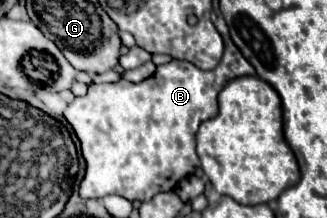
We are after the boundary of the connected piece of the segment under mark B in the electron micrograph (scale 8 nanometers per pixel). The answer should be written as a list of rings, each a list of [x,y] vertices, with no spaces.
[[[216,21],[220,35],[224,35],[224,55],[222,61],[214,71],[202,71],[188,61],[170,61],[160,65],[156,73],[134,85],[126,79],[118,83],[104,83],[104,85],[90,85],[84,97],[76,97],[64,111],[64,117],[76,131],[82,143],[82,155],[86,159],[86,175],[80,183],[80,197],[94,197],[102,199],[106,195],[120,195],[130,201],[148,201],[160,191],[174,191],[178,181],[192,175],[194,169],[200,165],[196,155],[196,131],[202,121],[214,117],[218,113],[216,97],[220,89],[244,75],[254,75],[254,67],[242,57],[238,47],[232,43],[228,35],[228,27],[224,21]]]

